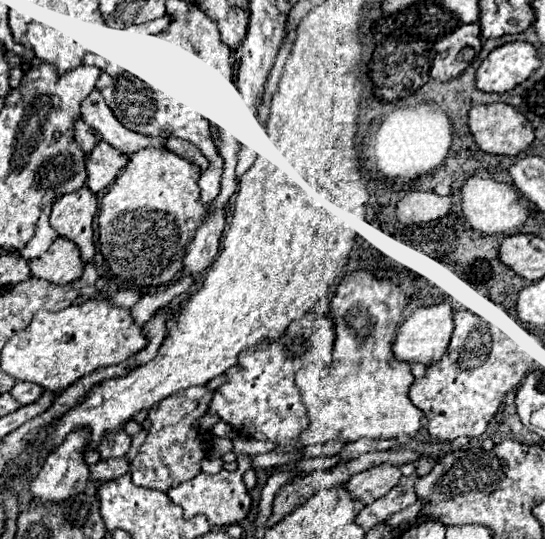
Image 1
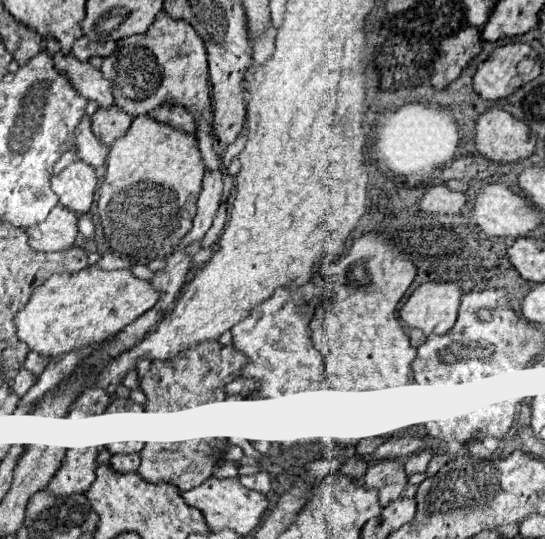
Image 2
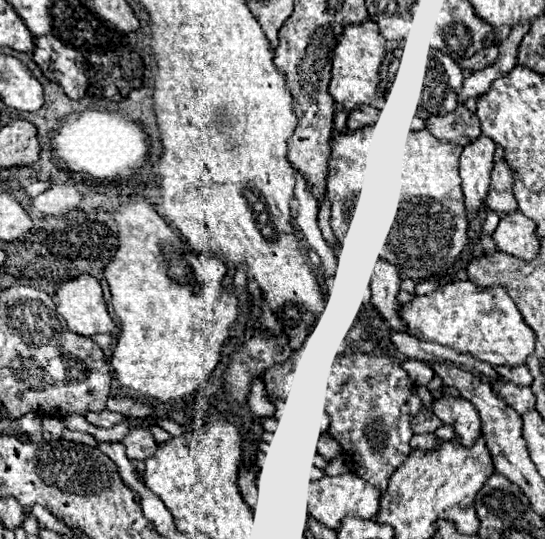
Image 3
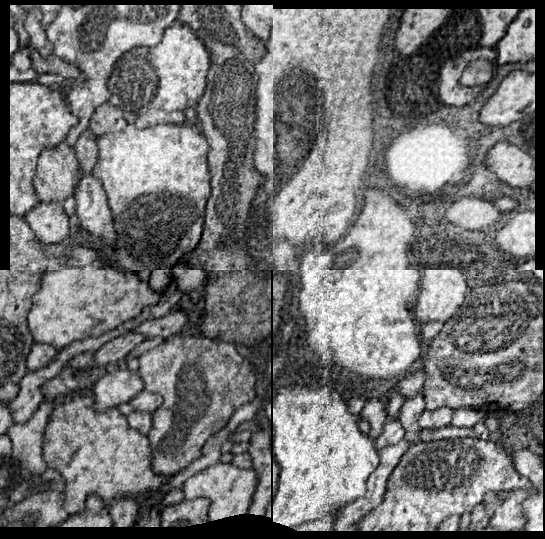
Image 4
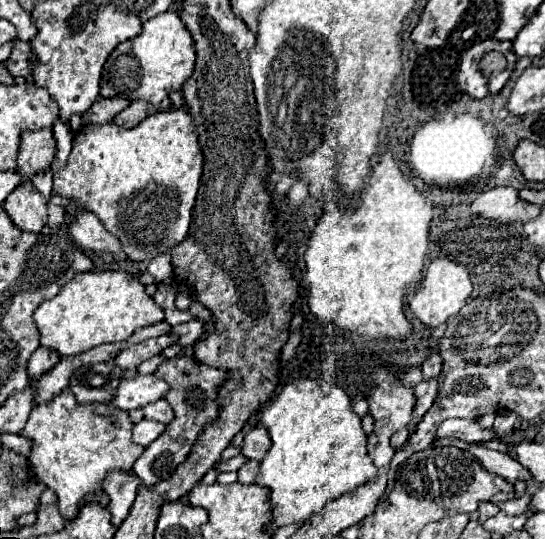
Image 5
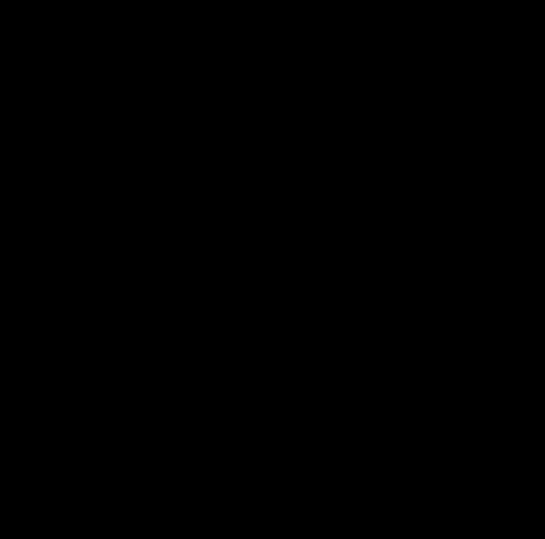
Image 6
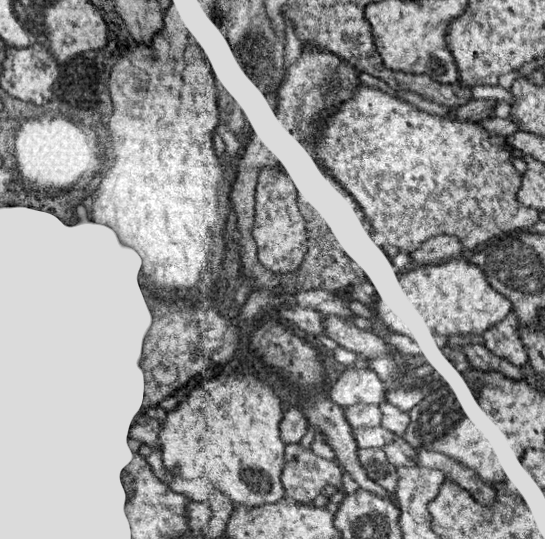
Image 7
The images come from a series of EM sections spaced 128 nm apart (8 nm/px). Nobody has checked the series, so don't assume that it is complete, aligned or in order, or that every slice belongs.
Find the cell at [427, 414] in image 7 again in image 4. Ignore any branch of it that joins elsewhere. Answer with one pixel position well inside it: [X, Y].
[98, 453]

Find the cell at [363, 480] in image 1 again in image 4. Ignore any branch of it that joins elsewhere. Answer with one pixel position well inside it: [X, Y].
[393, 433]

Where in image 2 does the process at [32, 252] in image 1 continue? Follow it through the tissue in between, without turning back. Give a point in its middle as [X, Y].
[68, 157]

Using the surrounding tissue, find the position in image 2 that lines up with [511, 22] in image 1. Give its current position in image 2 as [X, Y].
[501, 23]

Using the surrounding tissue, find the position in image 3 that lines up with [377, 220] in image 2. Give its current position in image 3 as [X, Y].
[150, 224]

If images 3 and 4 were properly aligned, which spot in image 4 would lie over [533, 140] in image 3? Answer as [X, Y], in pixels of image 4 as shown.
[36, 140]

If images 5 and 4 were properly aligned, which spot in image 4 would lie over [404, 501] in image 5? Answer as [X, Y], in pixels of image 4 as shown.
[402, 492]

